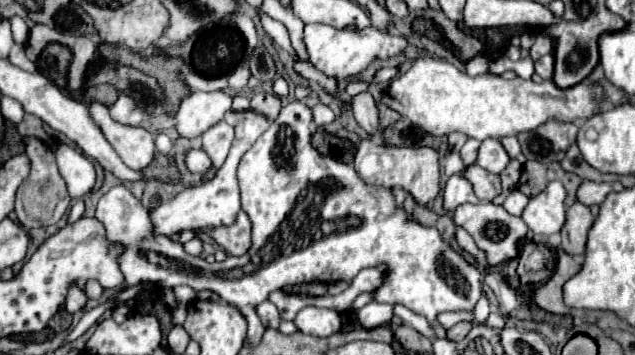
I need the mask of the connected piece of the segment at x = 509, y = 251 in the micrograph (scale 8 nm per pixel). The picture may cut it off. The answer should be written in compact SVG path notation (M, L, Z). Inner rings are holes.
M485 202L485 204L463 204L453 212L453 220L457 226L465 228L473 240L477 242L477 246L481 250L485 250L489 266L497 266L503 264L505 260L511 260L517 256L519 252L519 242L525 238L527 234L527 224L523 222L523 218L511 216L503 206Z

